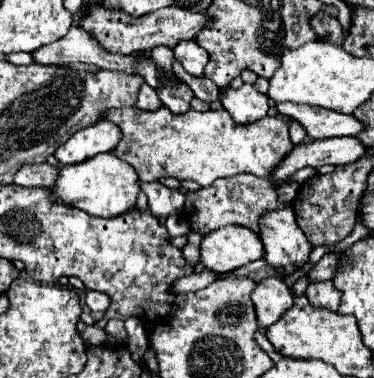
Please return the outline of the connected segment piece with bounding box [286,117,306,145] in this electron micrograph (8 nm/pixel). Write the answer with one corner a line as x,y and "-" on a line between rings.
286,117
286,123
288,123
288,127
290,127
290,137
292,137
292,141
294,141
296,145
302,143
302,139
304,139
304,135
306,135
304,127
302,127
296,119
288,119
288,117

